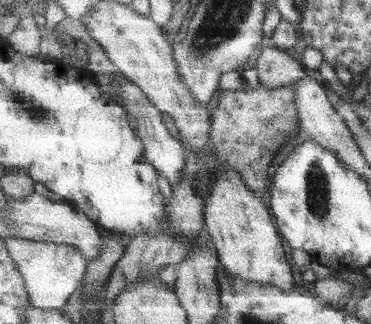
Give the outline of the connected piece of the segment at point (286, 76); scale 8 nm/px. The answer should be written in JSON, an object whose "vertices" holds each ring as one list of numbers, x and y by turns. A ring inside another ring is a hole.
{"vertices":[[264,47,254,67,261,83,271,88,292,86,307,77,303,65,294,56,276,47]]}

